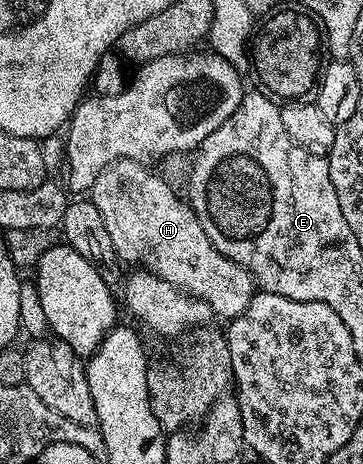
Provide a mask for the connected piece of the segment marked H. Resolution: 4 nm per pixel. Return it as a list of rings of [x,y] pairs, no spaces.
[[[119,159],[116,162],[109,164],[105,169],[98,174],[94,184],[89,192],[89,198],[91,203],[95,204],[97,211],[101,215],[102,221],[105,222],[105,229],[109,232],[109,239],[113,243],[114,251],[116,256],[123,262],[129,261],[131,265],[143,266],[146,270],[150,271],[151,274],[161,277],[163,281],[167,281],[180,291],[186,292],[188,295],[196,296],[198,299],[203,299],[207,304],[210,305],[212,312],[219,318],[225,317],[224,320],[230,321],[235,317],[239,316],[249,305],[249,301],[252,300],[254,294],[257,291],[257,285],[250,274],[243,267],[239,267],[235,262],[229,261],[221,252],[212,245],[209,241],[209,237],[205,236],[205,231],[201,229],[200,222],[197,221],[195,211],[192,210],[190,204],[185,202],[181,197],[177,197],[176,193],[171,189],[170,185],[161,177],[155,175],[149,171],[140,160],[138,159]]]

